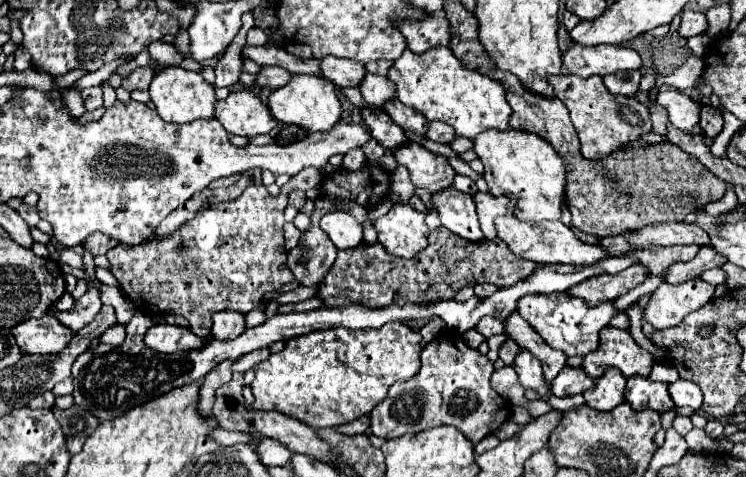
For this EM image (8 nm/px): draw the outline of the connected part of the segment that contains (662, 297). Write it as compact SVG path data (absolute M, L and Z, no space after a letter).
M696 278L682 284L662 282L650 296L650 302L644 310L644 318L654 326L654 330L664 330L676 326L690 312L702 308L710 302L714 286Z

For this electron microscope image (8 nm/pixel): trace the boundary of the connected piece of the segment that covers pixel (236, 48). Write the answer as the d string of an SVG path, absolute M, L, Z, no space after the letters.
M244 12L242 14L242 30L240 30L240 36L236 36L232 40L232 44L228 46L228 50L224 52L222 60L218 62L218 66L214 68L216 72L216 82L214 86L222 88L222 86L232 86L238 82L238 76L242 72L242 48L246 46L246 34L248 30L254 26L254 12Z

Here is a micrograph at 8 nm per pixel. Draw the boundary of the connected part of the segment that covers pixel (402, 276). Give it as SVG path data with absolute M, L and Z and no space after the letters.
M440 226L430 232L428 246L410 260L388 254L380 242L338 250L338 258L332 270L326 274L324 282L320 282L316 296L326 308L344 308L352 304L362 304L368 308L436 304L442 300L452 300L464 286L482 282L494 284L498 288L514 286L538 268L540 266L536 266L536 262L516 258L508 246L500 242L500 238L470 242Z

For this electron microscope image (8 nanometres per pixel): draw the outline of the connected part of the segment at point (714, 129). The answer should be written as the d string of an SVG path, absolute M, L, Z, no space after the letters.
M700 104L702 110L700 110L700 122L698 126L702 128L702 132L708 136L708 138L714 138L720 130L722 130L722 114L718 108L710 106L710 104Z

